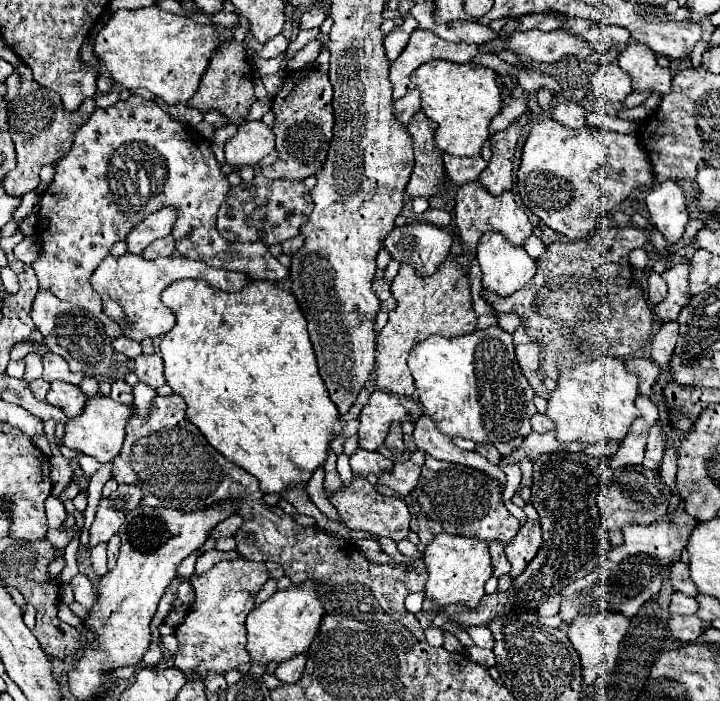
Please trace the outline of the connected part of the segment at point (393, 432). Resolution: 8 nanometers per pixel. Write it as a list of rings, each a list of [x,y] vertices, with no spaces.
[[[399,423],[391,425],[391,429],[389,429],[389,435],[387,435],[387,439],[385,439],[385,445],[387,445],[389,449],[397,449],[397,451],[403,451],[403,449],[405,449],[403,431],[401,431],[401,425],[399,425]]]

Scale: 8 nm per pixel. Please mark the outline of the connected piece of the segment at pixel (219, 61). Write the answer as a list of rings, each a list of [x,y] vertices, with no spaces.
[[[231,39],[231,41],[225,41],[217,47],[217,51],[213,53],[211,61],[209,61],[209,67],[201,79],[201,85],[197,89],[197,93],[187,101],[189,107],[197,107],[199,111],[209,111],[209,109],[217,109],[221,111],[223,115],[229,117],[231,123],[235,125],[241,125],[243,123],[243,117],[247,115],[249,107],[255,103],[254,84],[252,78],[253,71],[251,71],[251,65],[247,61],[247,53],[245,53],[245,47]]]

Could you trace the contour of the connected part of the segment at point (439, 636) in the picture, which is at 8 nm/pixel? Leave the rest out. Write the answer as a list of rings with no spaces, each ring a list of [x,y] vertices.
[[[429,625],[427,629],[425,629],[425,637],[427,637],[427,641],[431,643],[431,645],[443,645],[443,629],[439,629],[439,627],[435,627],[435,625]]]

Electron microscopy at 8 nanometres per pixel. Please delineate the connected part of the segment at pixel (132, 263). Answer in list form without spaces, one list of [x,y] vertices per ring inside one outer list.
[[[125,253],[121,257],[107,255],[99,263],[99,267],[93,271],[91,287],[99,293],[105,315],[121,325],[123,335],[127,335],[135,341],[143,341],[147,337],[153,339],[157,335],[165,335],[175,325],[175,315],[171,315],[171,311],[167,307],[163,307],[159,295],[161,295],[163,287],[167,287],[169,283],[183,279],[183,277],[203,279],[219,291],[239,291],[249,283],[249,279],[243,273],[215,269],[203,261],[191,261],[187,257],[157,257],[155,261],[147,261],[141,255]]]

